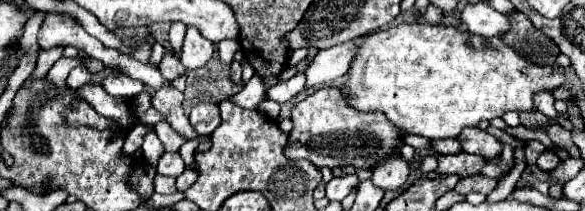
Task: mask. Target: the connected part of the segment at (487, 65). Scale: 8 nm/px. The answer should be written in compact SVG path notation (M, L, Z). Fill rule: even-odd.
M399 23L385 31L359 39L357 55L349 69L345 91L351 97L353 107L363 111L383 111L389 121L401 127L405 133L423 135L427 139L457 137L465 127L477 127L481 121L503 117L507 111L535 111L533 95L539 91L553 93L565 81L565 73L559 67L537 65L517 53L501 39L487 39L481 35L457 31L445 25L419 25Z

